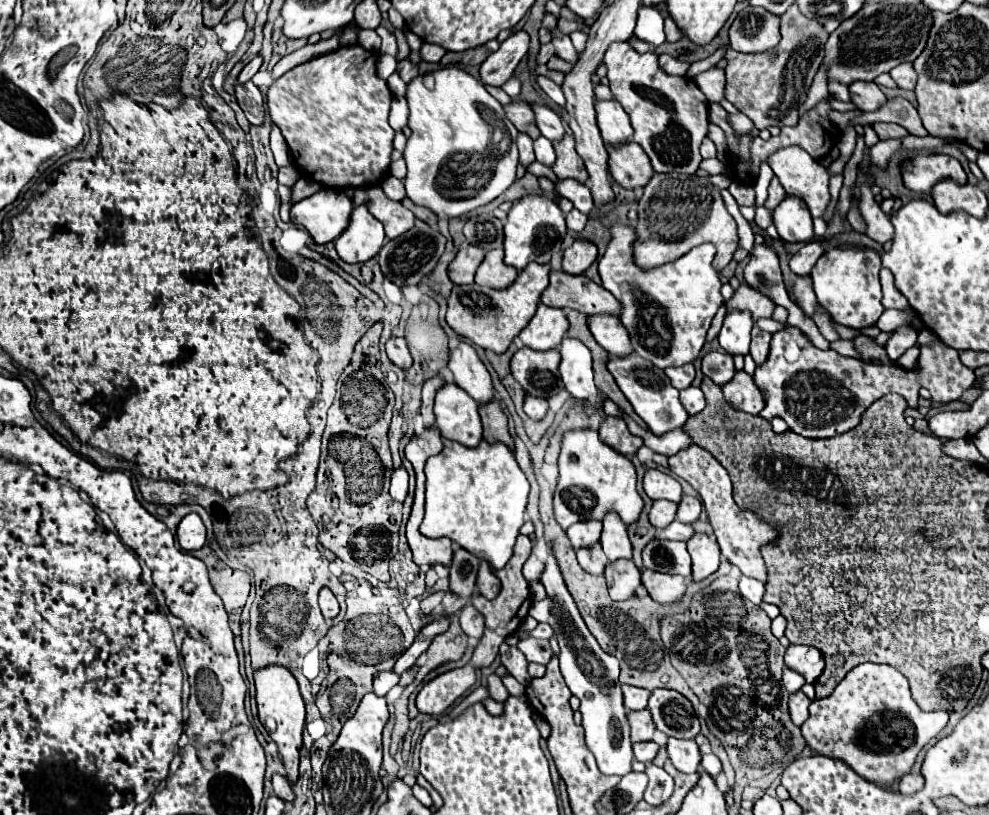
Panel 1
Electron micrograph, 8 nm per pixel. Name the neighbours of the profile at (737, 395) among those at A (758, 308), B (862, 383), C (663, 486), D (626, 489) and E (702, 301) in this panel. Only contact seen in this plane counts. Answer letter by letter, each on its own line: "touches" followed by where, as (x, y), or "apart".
A: apart
B: touches (762, 392)
C: apart
D: apart
E: apart

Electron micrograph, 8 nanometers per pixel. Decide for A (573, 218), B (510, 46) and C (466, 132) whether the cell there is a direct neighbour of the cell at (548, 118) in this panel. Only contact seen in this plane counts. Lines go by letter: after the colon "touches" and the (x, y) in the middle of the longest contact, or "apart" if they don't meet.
A: apart
B: apart
C: apart

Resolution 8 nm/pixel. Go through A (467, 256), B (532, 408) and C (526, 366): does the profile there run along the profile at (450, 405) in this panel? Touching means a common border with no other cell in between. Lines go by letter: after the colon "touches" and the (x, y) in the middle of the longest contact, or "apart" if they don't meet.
A: apart
B: apart
C: apart

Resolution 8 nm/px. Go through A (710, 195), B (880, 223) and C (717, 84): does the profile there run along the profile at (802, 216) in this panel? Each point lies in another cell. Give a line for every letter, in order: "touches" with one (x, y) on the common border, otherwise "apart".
A: apart
B: apart
C: apart

